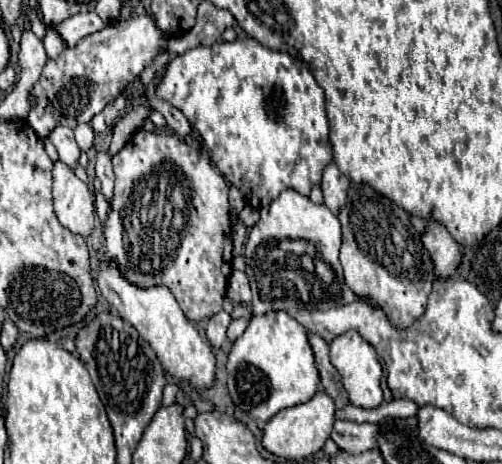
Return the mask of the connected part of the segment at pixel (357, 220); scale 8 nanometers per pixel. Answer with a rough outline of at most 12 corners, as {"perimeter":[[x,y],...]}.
{"perimeter":[[369,184],[339,212],[345,284],[397,330],[425,312],[431,256]]}

